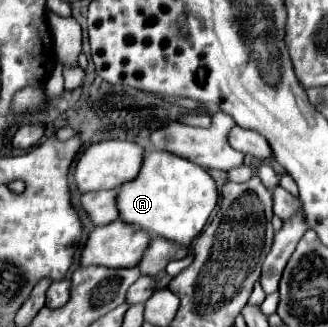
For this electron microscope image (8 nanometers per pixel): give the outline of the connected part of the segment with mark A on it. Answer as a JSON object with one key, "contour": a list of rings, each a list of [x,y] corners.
{"contour":[[[147,151],[137,177],[115,191],[119,221],[135,225],[147,235],[159,235],[177,247],[189,247],[203,231],[219,195],[215,181],[203,167],[169,151]]]}

